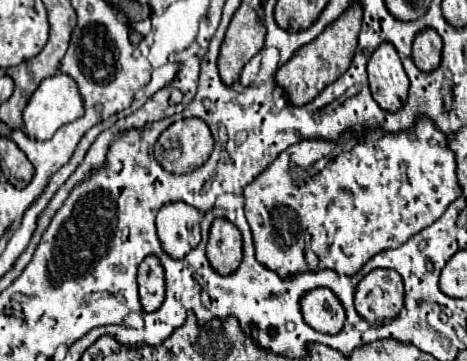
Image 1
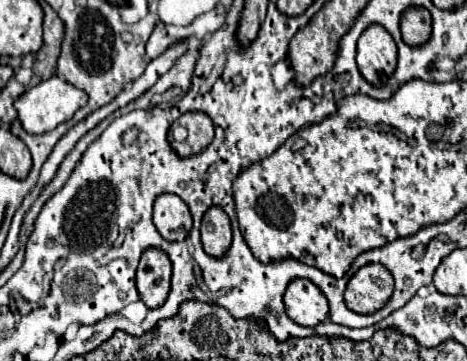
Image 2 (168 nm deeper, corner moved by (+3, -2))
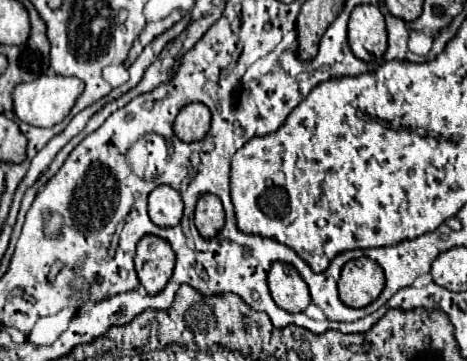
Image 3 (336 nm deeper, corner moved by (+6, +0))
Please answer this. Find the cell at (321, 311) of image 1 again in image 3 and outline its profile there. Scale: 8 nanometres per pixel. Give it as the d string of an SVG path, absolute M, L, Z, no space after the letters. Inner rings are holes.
M275 261L269 269L267 281L271 297L281 309L297 313L311 303L309 289L293 265Z

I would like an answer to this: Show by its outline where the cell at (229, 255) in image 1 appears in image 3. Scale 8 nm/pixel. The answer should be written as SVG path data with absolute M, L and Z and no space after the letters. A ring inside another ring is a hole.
M205 193L197 199L195 205L195 227L203 237L215 237L225 225L225 213L221 199L217 195Z

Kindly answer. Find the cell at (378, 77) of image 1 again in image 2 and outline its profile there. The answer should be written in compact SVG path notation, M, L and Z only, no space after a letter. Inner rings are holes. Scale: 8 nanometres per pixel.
M380 25L368 27L358 41L356 63L368 83L376 87L388 83L398 63L398 51L392 35Z

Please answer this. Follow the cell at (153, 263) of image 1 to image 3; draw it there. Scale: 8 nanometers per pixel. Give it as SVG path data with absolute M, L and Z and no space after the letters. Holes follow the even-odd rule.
M145 235L137 243L137 255L135 255L135 271L147 293L155 295L159 293L175 267L175 253L171 245L157 237L157 235Z

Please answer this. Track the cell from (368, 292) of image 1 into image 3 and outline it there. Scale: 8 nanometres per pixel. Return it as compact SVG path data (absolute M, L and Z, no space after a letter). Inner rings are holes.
M369 257L349 261L341 269L339 299L349 307L365 307L379 297L385 287L383 269Z

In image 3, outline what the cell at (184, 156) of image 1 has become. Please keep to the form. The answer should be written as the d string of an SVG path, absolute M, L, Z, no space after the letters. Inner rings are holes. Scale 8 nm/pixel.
M203 103L185 105L175 117L173 131L181 141L199 141L207 135L211 127L211 111Z

